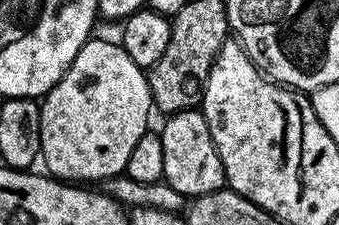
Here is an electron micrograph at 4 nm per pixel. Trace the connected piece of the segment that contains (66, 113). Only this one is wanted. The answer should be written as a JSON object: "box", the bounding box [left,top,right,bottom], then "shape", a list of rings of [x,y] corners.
{"box":[39,38,153,182],"shape":[[[92,38],[88,40],[85,46],[81,46],[81,50],[77,54],[77,58],[73,58],[70,70],[62,76],[57,82],[57,86],[53,86],[51,91],[41,100],[41,122],[39,129],[41,130],[41,160],[47,163],[46,171],[52,177],[58,178],[64,182],[91,182],[87,180],[96,180],[102,182],[110,177],[118,176],[124,171],[129,162],[129,154],[133,154],[133,146],[137,146],[137,141],[149,131],[147,119],[153,113],[153,105],[151,102],[151,88],[147,84],[147,72],[137,66],[137,62],[133,62],[133,58],[129,58],[129,54],[125,54],[122,43],[115,42],[110,44],[107,40],[98,40]]]}

